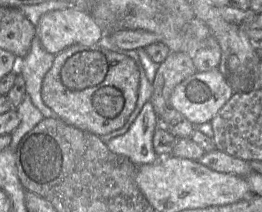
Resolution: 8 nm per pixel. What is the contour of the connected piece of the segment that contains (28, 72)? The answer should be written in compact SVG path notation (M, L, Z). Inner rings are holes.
M38 35L33 38L27 56L19 60L16 71L21 73L26 82L26 94L45 118L57 118L42 99L42 83L45 75L51 69L55 55L48 53L42 47Z

